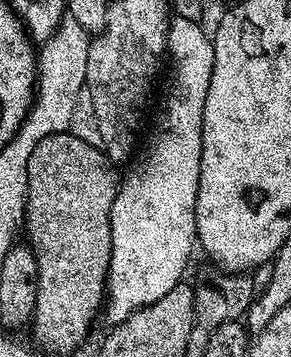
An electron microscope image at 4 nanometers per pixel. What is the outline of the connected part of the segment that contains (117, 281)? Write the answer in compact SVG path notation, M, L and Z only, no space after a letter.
M173 18L168 24L168 50L167 54L176 58L176 76L172 79L172 88L168 91L168 100L164 103L164 116L160 119L160 124L152 131L152 136L148 139L148 144L139 148L138 154L127 164L128 172L123 172L116 188L114 205L112 206L112 252L110 253L110 269L108 270L108 290L103 314L112 318L113 324L126 321L128 315L132 315L139 307L150 305L158 301L158 297L166 297L174 285L178 285L185 278L184 270L188 267L188 258L192 255L192 247L197 246L196 237L196 198L198 197L198 177L200 176L200 158L202 157L202 109L206 105L206 93L210 89L210 73L214 73L214 49L212 48L212 35L203 31L203 26L194 21Z

